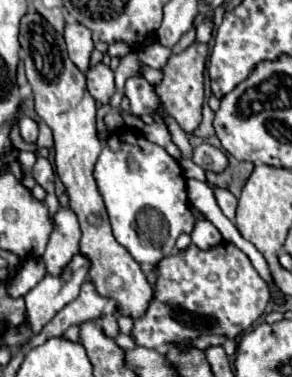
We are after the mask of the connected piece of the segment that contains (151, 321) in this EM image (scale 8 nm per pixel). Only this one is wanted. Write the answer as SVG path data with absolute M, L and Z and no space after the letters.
M220 242L220 246L214 246L212 250L200 250L192 244L184 250L174 250L172 254L168 254L168 258L162 258L158 262L156 284L152 288L152 302L148 304L148 310L134 320L132 330L132 336L138 342L138 346L144 348L162 348L178 344L182 340L194 340L206 334L214 334L226 338L222 346L226 354L231 356L237 349L236 338L254 326L254 322L264 314L270 302L266 282L260 278L260 274L256 274L248 256L230 242Z

